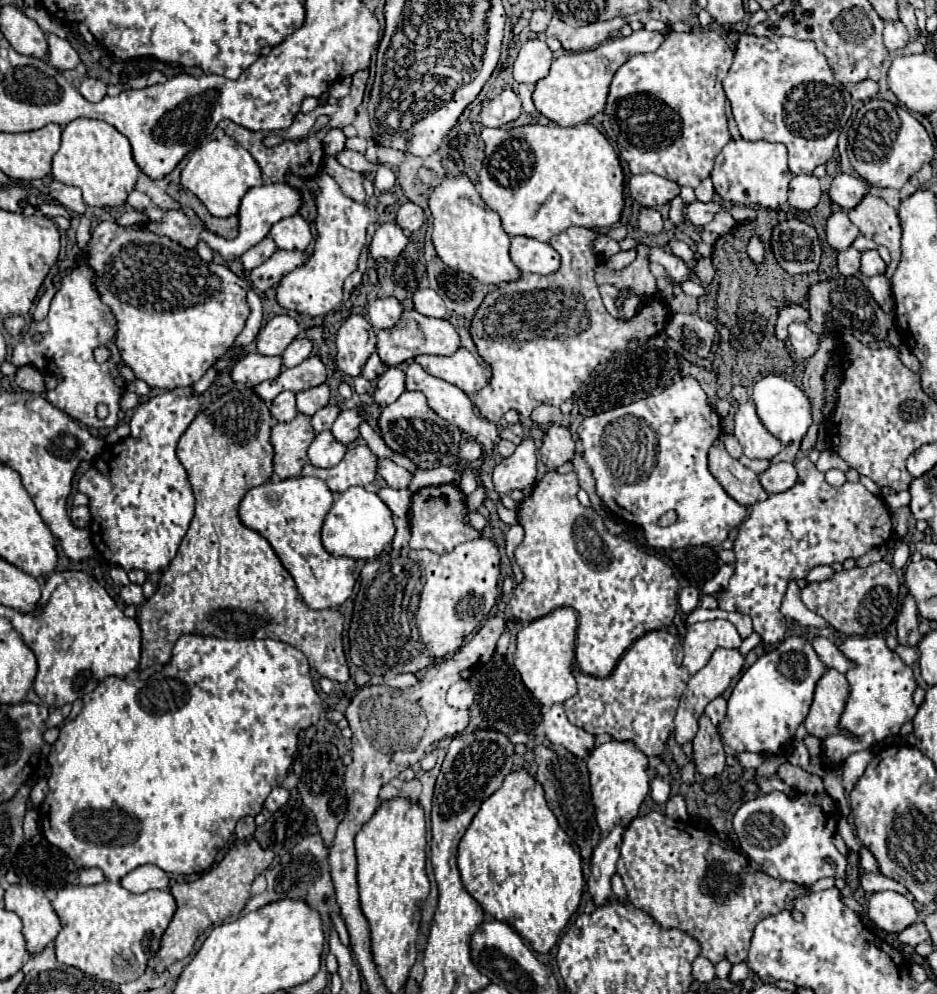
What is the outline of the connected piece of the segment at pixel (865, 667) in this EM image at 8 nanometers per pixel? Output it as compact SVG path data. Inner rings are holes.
M849 636L839 644L839 650L855 664L845 674L851 694L841 714L839 730L851 730L857 740L845 738L843 732L823 738L823 762L829 768L841 766L853 752L867 750L889 736L897 736L901 726L911 722L917 714L917 706L913 702L913 692L917 688L913 670L887 648L883 636Z

